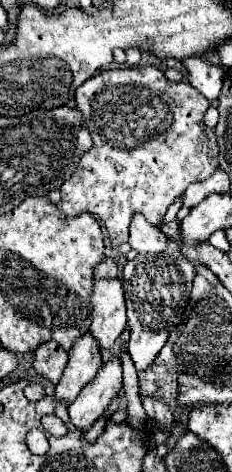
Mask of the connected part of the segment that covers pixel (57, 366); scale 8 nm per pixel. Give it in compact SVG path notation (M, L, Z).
M47 341L35 351L33 369L37 371L37 375L47 377L53 385L57 385L65 365L67 365L67 359L69 359L67 353L63 353L63 349L59 349L59 345L55 345L55 341Z

